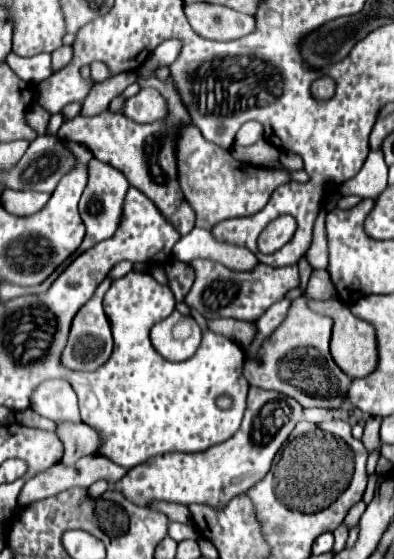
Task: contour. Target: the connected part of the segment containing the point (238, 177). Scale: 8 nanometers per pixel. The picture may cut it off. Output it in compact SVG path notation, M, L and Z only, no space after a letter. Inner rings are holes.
M188 125L188 129L180 129L176 157L178 181L184 199L192 205L196 213L196 227L204 227L204 229L212 229L216 223L230 217L244 217L258 213L268 203L272 191L280 183L288 183L288 175L282 171L246 165L236 159L232 167L232 153L228 149L222 149L206 141L200 129L194 125Z

